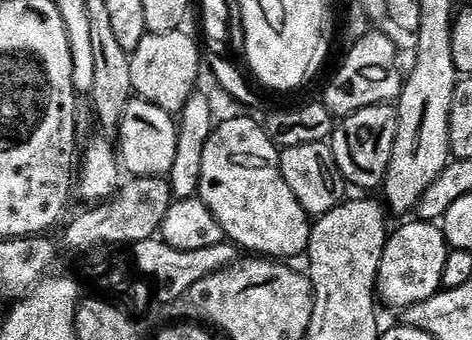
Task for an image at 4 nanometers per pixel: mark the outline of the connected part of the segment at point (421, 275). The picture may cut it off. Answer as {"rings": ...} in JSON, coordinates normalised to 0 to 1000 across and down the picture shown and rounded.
{"rings":[[[875,644],[869,662],[850,662],[831,676],[816,715],[811,762],[799,812],[799,859],[805,882],[816,885],[839,915],[894,891],[932,862],[939,785],[947,776],[953,729],[943,715],[943,682],[932,659],[915,650]]]}

